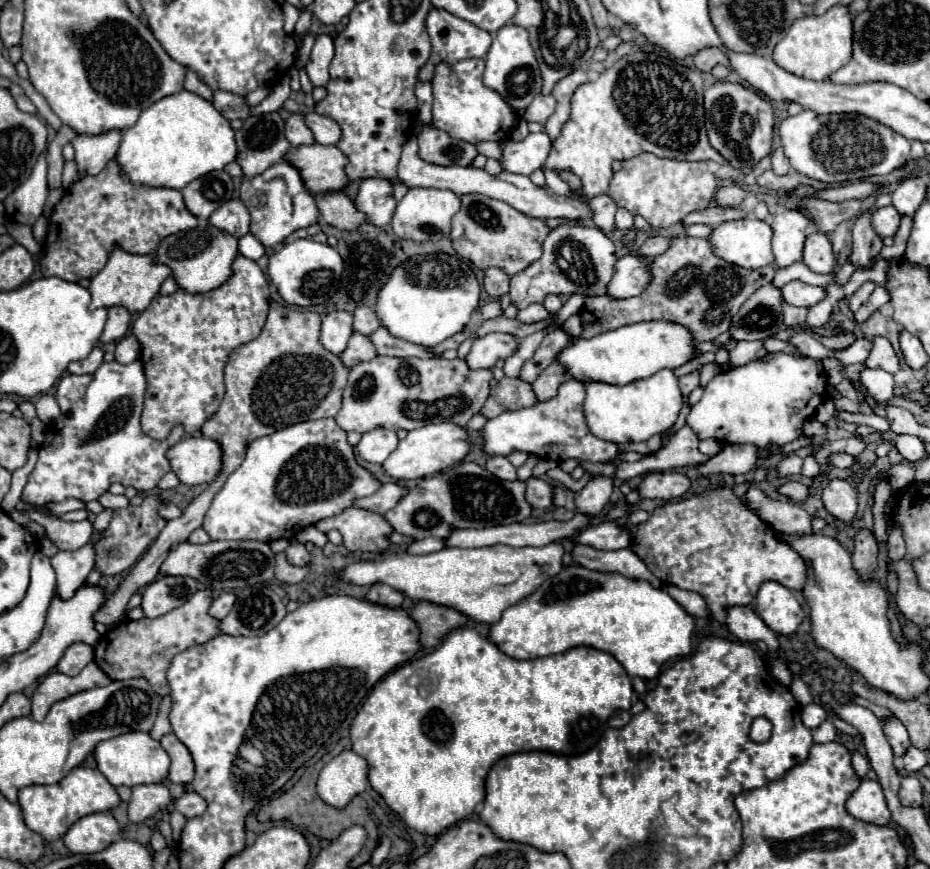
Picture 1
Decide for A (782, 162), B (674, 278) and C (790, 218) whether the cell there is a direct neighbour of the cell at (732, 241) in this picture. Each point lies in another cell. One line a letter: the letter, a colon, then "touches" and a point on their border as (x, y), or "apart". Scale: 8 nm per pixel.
A: apart
B: touches (732, 263)
C: touches (770, 242)

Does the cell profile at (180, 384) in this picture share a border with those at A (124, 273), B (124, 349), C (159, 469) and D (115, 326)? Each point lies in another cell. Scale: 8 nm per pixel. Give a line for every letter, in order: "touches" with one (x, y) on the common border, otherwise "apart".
A: touches (154, 297)
B: touches (137, 343)
C: touches (142, 406)
D: touches (130, 324)

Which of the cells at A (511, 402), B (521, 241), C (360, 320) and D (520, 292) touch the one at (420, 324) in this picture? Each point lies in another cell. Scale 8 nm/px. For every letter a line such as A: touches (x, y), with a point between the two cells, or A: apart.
A: apart
B: touches (464, 259)
C: touches (376, 316)
D: apart

